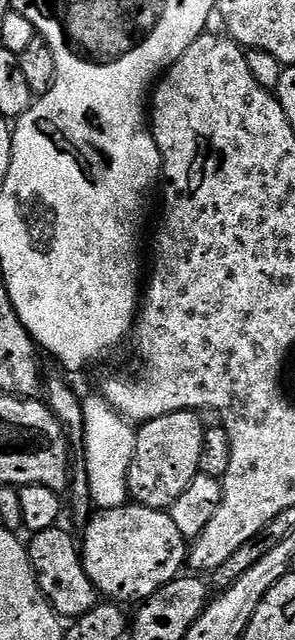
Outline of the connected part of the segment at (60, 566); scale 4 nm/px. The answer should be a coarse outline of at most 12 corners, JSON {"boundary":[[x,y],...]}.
{"boundary":[[64,526],[26,547],[57,616],[79,618],[98,603],[77,537]]}

